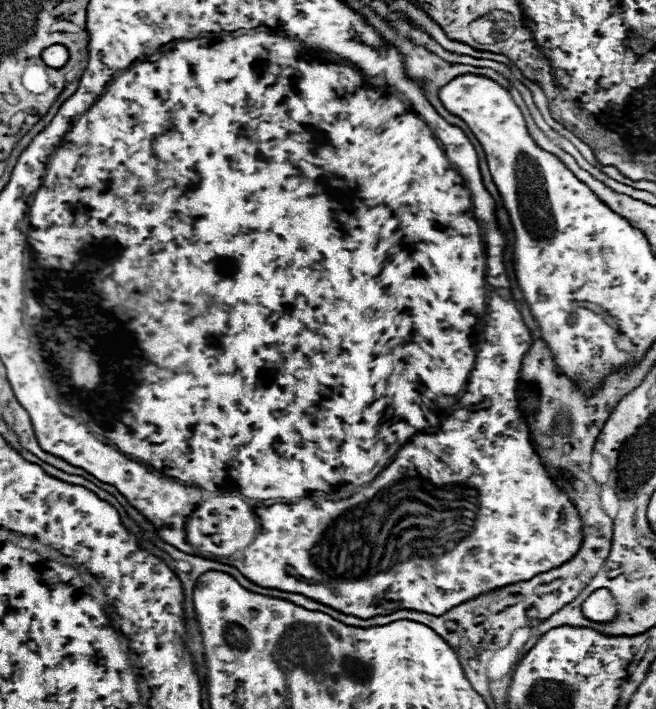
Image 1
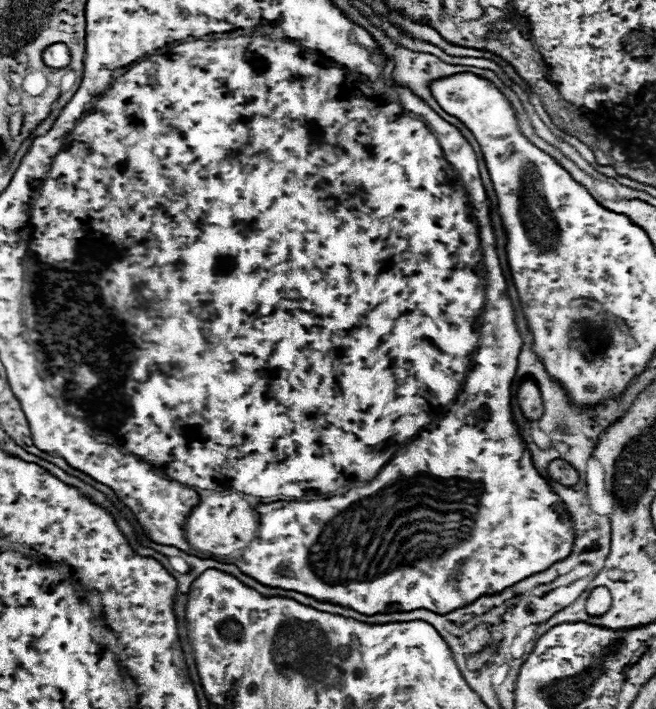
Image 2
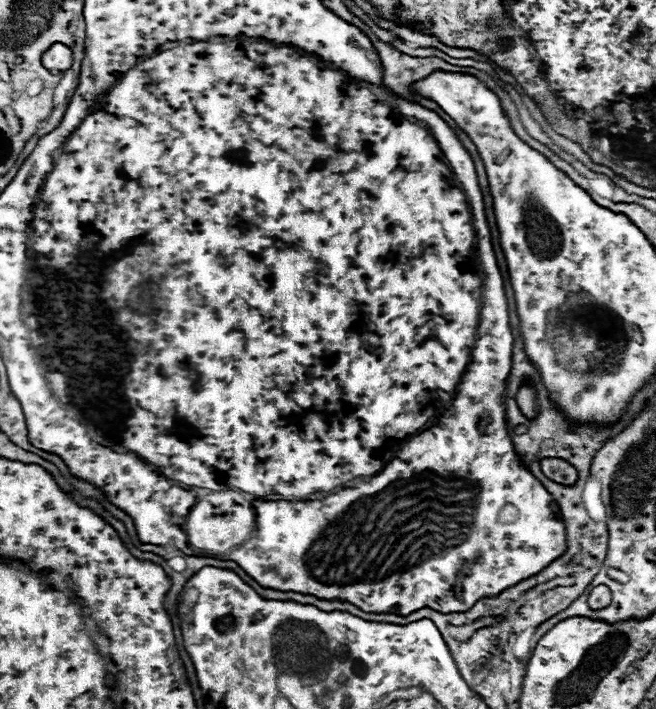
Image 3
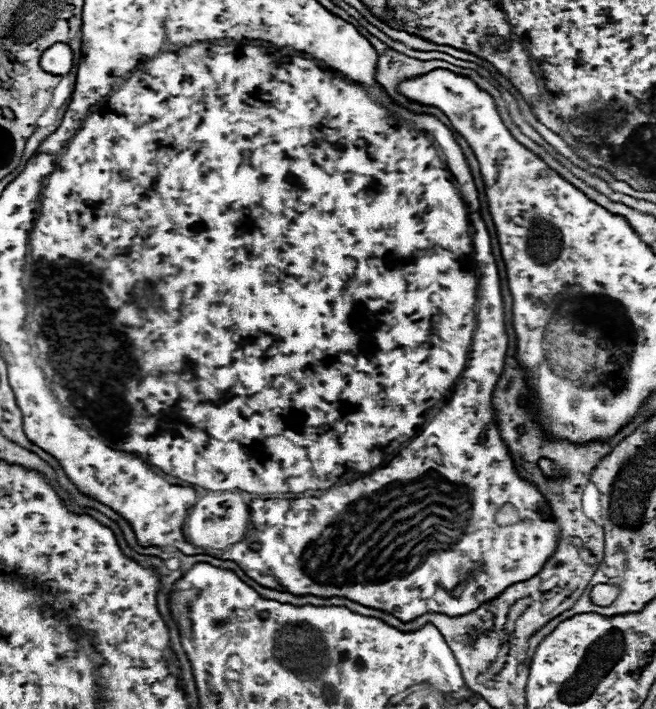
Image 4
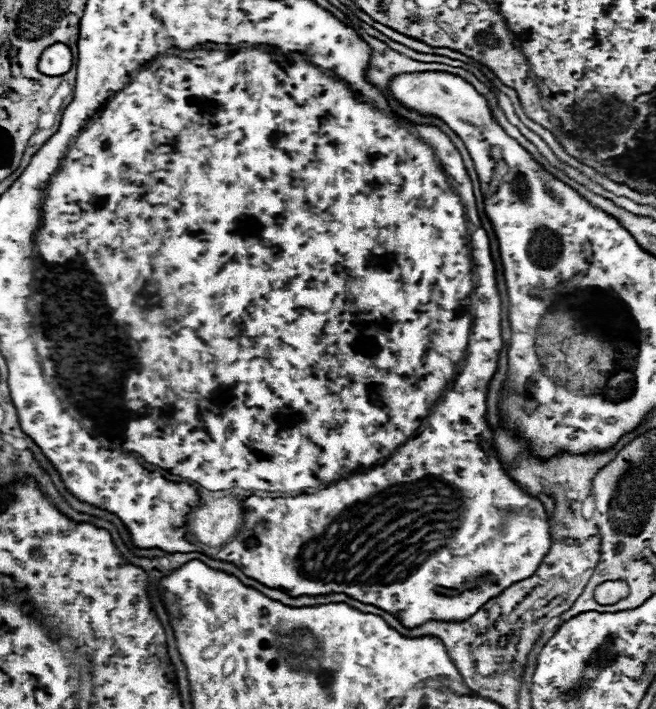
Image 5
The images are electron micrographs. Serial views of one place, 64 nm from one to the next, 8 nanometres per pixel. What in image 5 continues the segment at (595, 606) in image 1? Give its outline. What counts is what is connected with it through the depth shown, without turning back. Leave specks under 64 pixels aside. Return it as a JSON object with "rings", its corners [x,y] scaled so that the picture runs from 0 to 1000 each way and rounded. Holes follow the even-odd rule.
{"rings":[[[936,818],[936,821],[921,821],[909,827],[905,843],[912,852],[939,852],[939,846],[948,846],[951,841],[957,841],[957,835],[960,829],[951,818]]]}

